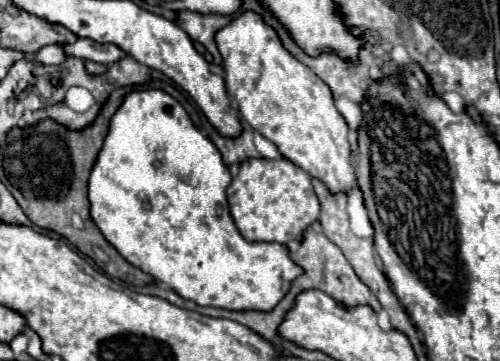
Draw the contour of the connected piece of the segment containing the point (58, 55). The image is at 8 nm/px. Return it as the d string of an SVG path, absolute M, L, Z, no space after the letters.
M52 44L52 46L44 46L40 48L38 52L32 54L32 60L34 62L40 62L40 64L60 64L60 60L64 60L64 52L60 52L60 46L58 44Z

